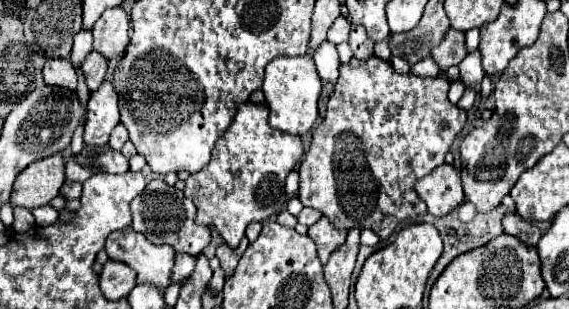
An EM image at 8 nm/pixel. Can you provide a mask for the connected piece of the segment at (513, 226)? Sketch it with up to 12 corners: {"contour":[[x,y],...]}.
{"contour":[[516,212],[502,224],[506,234],[536,246],[540,236],[534,224],[522,220]]}

